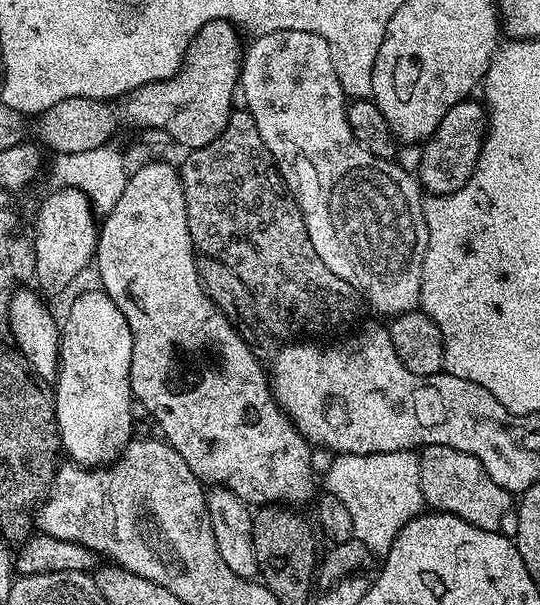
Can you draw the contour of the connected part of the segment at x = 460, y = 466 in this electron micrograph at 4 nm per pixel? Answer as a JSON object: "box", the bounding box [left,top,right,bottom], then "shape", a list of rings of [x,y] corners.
{"box":[419,446,514,530],"shape":[[[425,446],[419,455],[420,491],[425,507],[442,514],[453,514],[478,528],[500,530],[503,527],[504,517],[507,514],[509,517],[514,506],[513,495],[498,488],[498,484],[490,480],[490,472],[486,472],[474,456],[445,446]]]}

